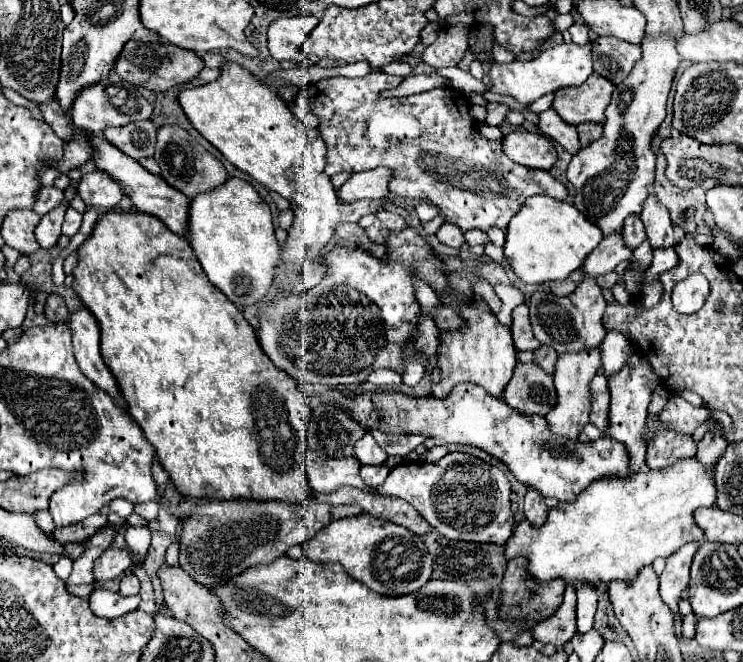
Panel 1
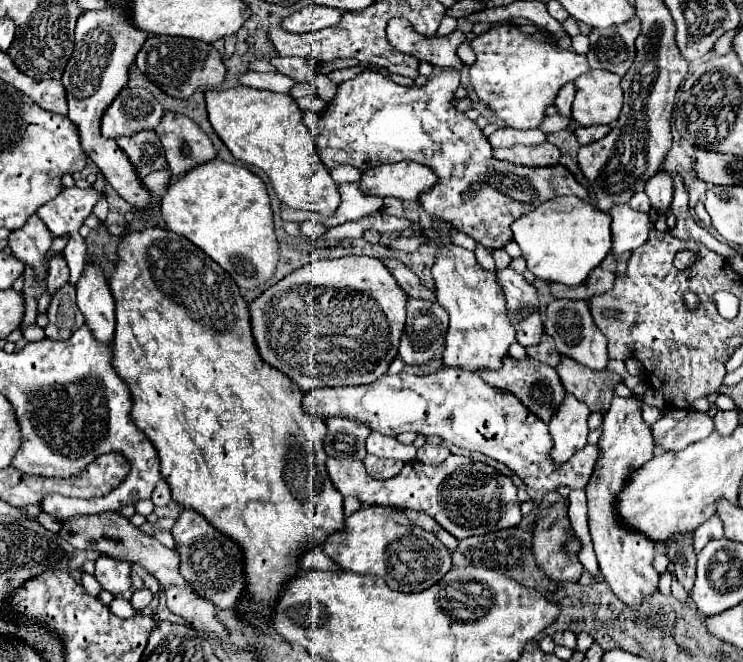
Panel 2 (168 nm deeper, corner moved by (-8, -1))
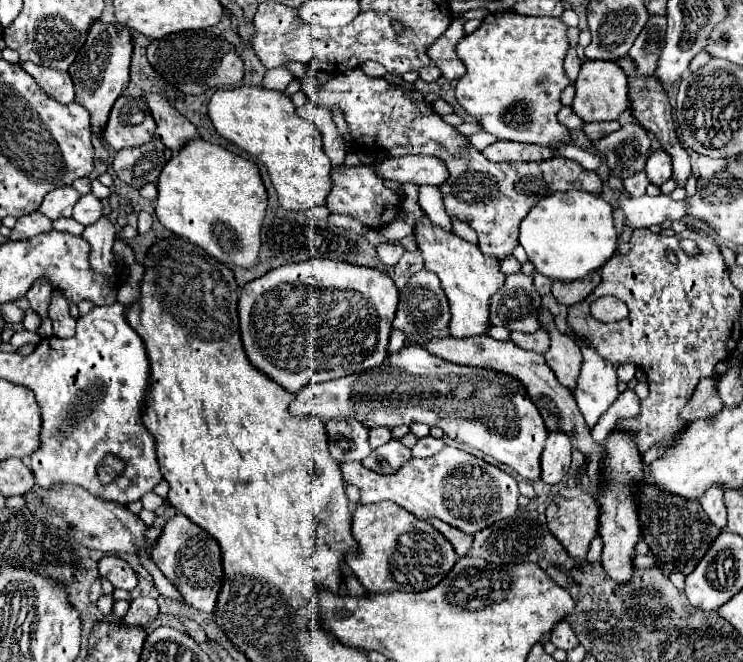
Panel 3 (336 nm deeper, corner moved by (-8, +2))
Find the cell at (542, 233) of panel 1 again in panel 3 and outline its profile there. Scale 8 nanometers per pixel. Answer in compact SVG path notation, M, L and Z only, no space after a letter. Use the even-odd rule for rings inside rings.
M583 190L557 192L543 198L521 222L519 244L525 248L535 270L551 280L579 280L601 268L617 250L613 208L599 196Z

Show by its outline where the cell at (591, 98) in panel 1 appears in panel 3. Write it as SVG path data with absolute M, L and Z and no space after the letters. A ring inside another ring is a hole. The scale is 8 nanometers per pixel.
M587 60L581 64L581 72L575 80L575 100L571 108L583 122L617 120L627 110L627 104L629 104L627 76L623 68L619 68L619 64L607 60Z

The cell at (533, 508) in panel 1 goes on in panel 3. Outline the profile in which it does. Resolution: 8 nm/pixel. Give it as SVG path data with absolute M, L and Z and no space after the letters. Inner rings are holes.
M567 486L557 496L553 496L545 514L547 514L549 532L563 544L563 548L567 548L567 554L577 558L577 560L585 560L589 544L597 536L599 508L597 508L597 502L595 502L593 494L589 494L581 488L569 488Z

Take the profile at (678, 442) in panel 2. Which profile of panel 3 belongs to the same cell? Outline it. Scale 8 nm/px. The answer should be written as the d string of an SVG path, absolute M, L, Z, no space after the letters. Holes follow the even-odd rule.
M703 378L699 382L699 386L695 388L691 400L687 402L687 406L679 412L679 420L687 426L695 420L709 420L709 416L717 416L723 410L723 402L713 386L715 378Z

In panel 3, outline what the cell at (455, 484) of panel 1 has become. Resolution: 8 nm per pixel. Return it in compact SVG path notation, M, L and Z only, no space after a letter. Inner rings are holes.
M445 446L431 458L411 458L389 476L371 472L361 462L341 464L341 472L347 484L355 484L359 488L359 504L391 500L421 520L439 518L465 534L475 534L497 520L509 518L519 508L519 488L513 476L453 446Z

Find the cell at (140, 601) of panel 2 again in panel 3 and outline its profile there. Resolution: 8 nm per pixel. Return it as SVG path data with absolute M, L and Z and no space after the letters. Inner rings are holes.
M141 596L141 598L135 598L131 600L131 608L125 616L125 624L129 626L141 626L145 628L151 620L155 620L159 614L159 606L155 602L155 598L147 598L147 596Z

